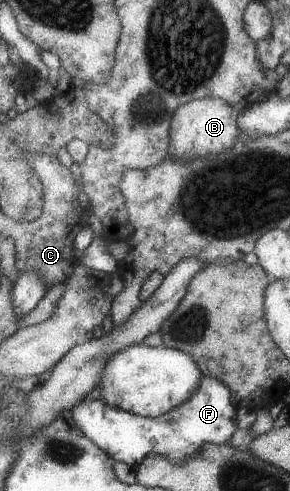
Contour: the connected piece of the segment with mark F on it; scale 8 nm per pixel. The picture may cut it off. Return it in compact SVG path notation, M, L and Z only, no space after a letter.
M202 374L195 393L172 410L150 418L109 407L101 398L81 400L70 409L72 420L85 436L114 460L134 468L149 454L180 462L192 456L204 443L225 444L236 430L236 407L228 387Z

